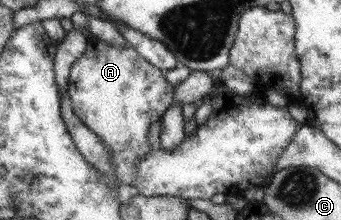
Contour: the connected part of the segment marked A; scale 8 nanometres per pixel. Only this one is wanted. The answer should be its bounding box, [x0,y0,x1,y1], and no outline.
[67,35,174,185]

